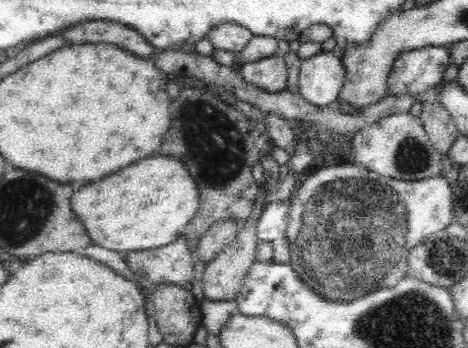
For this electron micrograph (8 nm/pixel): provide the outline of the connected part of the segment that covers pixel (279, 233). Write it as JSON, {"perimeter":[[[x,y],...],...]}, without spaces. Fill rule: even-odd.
{"perimeter":[[[288,201],[266,203],[256,225],[258,239],[271,243],[284,237],[285,230],[290,222],[289,211],[290,204]]]}

